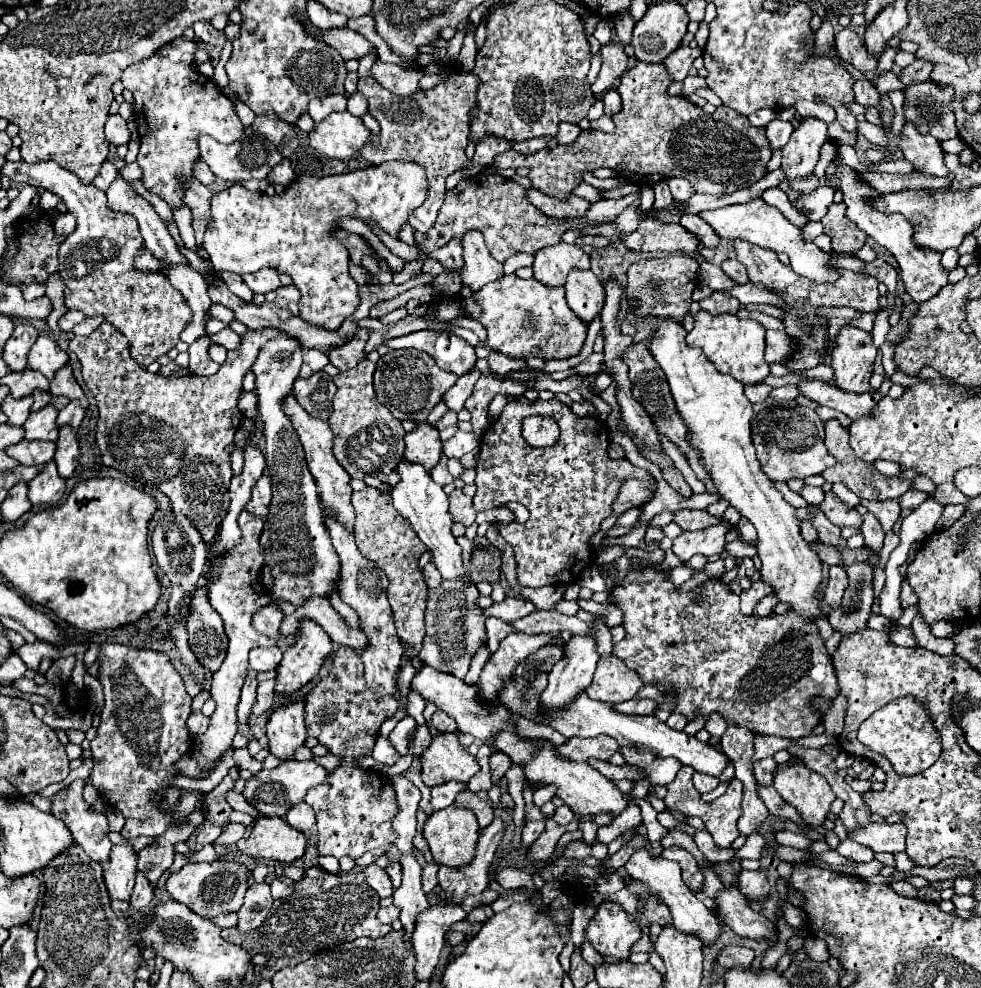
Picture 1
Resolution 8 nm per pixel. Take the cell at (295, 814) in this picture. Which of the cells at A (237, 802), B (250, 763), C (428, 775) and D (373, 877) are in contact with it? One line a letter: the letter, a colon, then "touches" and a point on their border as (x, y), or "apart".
A: apart
B: apart
C: apart
D: apart

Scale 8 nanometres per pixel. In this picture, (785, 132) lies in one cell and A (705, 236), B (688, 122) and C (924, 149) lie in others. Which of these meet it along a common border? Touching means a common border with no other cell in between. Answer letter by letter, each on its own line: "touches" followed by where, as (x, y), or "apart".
A: apart
B: touches (768, 140)
C: apart

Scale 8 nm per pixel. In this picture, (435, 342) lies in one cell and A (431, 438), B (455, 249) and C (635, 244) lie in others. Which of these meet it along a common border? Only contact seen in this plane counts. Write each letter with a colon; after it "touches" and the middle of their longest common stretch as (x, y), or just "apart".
A: apart
B: apart
C: apart

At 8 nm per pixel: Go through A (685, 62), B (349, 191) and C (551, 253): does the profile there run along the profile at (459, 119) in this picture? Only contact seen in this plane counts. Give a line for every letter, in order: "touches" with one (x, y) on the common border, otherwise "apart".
A: apart
B: touches (424, 174)
C: apart

